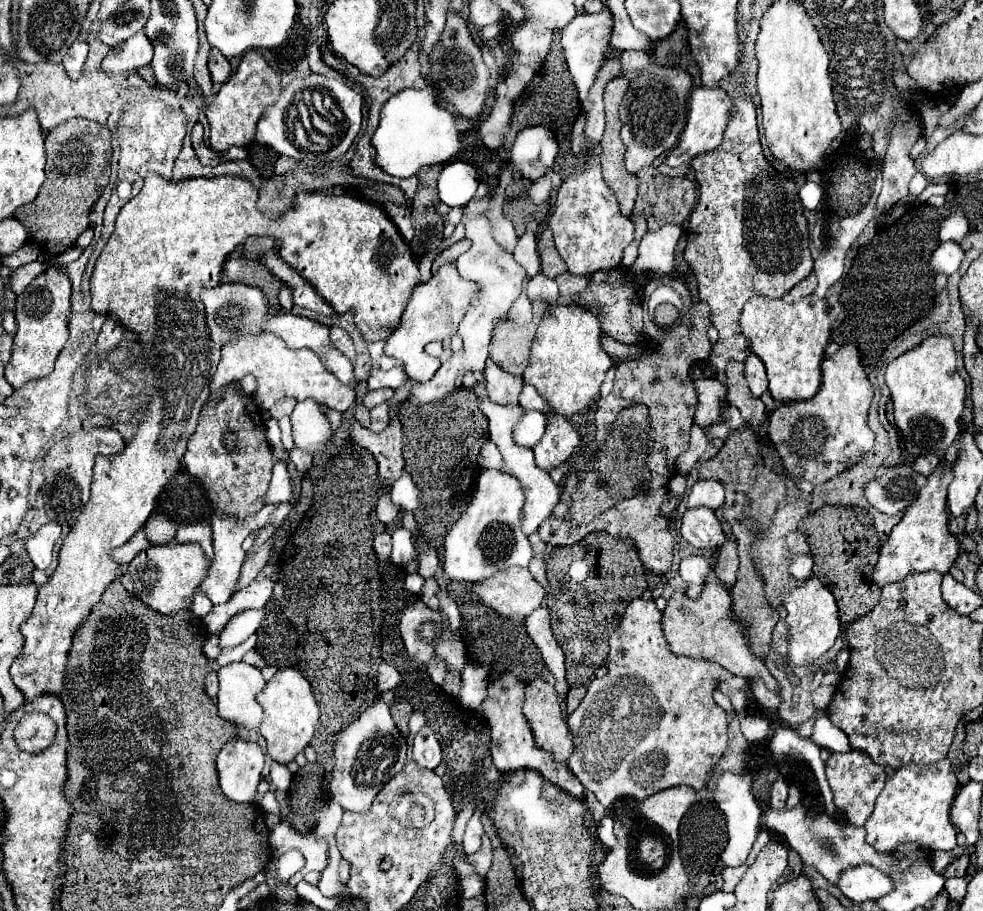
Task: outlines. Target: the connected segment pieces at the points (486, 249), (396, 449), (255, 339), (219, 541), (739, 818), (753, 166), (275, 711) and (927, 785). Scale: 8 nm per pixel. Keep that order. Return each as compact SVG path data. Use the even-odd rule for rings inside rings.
M485 214L479 216L465 216L463 218L465 224L465 238L471 240L471 248L461 254L457 258L457 270L461 277L473 281L479 285L477 299L472 303L469 312L465 314L463 322L459 324L459 336L465 344L465 352L463 354L455 354L449 364L445 362L443 366L455 366L457 374L467 374L467 372L477 372L479 380L483 382L483 370L485 370L485 360L489 358L489 342L491 342L491 332L495 322L499 322L501 318L507 316L511 304L521 296L523 292L523 284L525 284L525 268L521 264L515 262L511 252L505 252L505 248L501 248L491 234L491 224L487 220ZM473 346L475 356L471 356Z
M391 420L391 424L381 432L371 432L352 421L351 438L357 440L361 446L365 446L379 464L379 480L385 486L391 486L395 482L393 474L399 474L403 470L403 456L401 456L401 424L397 420Z
M257 334L257 336L243 336L239 340L233 340L221 348L221 360L217 366L217 372L211 382L211 390L217 390L229 382L241 380L243 376L253 374L257 378L257 390L255 400L259 408L269 410L277 400L291 396L295 400L315 400L321 406L347 412L355 402L355 388L345 386L337 376L327 372L319 360L319 356L307 348L291 350L285 346L281 338L275 334Z
M278 504L264 506L257 514L245 518L244 523L243 520L237 520L237 518L231 518L231 516L221 516L221 514L215 514L215 516L213 516L211 526L213 526L215 558L210 565L209 576L207 576L207 578L203 580L203 584L201 584L203 594L207 594L213 604L225 604L225 602L233 596L233 592L235 592L235 588L237 588L237 584L239 584L241 567L246 555L241 543L252 531L262 528L268 522L272 512L277 506Z
M723 772L715 782L713 798L727 822L727 844L725 844L725 850L721 852L721 860L725 862L725 866L741 866L741 862L745 862L751 850L751 844L755 842L755 836L759 832L759 818L763 814L759 798L753 792L753 776Z
M737 68L725 80L721 80L721 88L729 92L733 98L733 108L729 114L729 124L723 132L721 144L705 154L697 154L691 160L695 170L695 178L699 184L699 204L689 218L689 234L687 234L687 248L683 260L687 262L689 270L693 272L699 288L699 300L707 302L711 308L711 324L719 332L719 340L713 344L709 362L721 372L731 360L745 362L751 354L751 344L739 330L739 314L743 304L755 296L777 296L781 298L789 292L795 284L807 278L813 272L813 258L809 252L809 232L807 220L803 216L803 206L797 196L797 186L791 178L781 176L771 162L763 156L757 122L755 122L755 104L751 96L743 92L743 78L745 70Z
M295 668L279 670L263 688L263 692L255 698L263 708L263 722L259 726L259 734L267 740L269 756L279 762L287 764L295 760L299 752L311 742L317 720L319 720L319 704L311 690L311 684L303 678L303 674Z
M949 760L935 764L903 764L891 778L887 778L883 792L875 802L875 810L865 822L865 840L877 852L893 852L899 844L917 844L921 850L953 850L957 846L957 830L949 820L949 810L955 800L959 782L951 770Z

